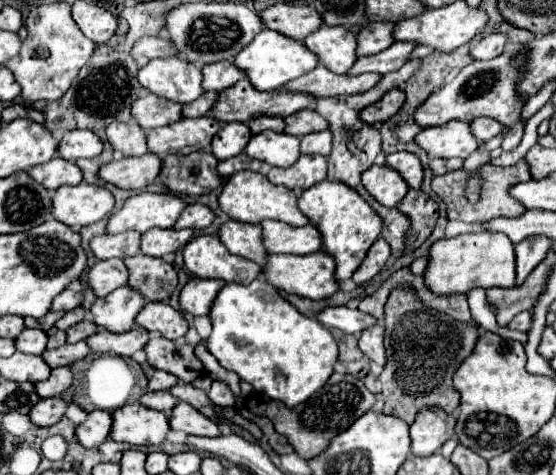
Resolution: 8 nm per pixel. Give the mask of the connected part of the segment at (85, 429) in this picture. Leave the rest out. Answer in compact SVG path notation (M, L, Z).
M93 410L87 414L87 420L75 428L75 436L81 446L95 448L97 444L109 438L111 430L111 412Z

